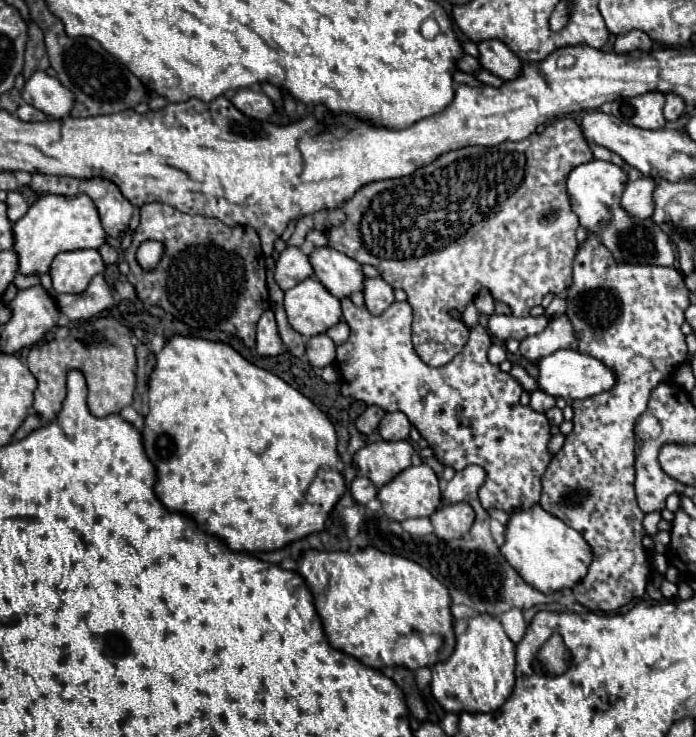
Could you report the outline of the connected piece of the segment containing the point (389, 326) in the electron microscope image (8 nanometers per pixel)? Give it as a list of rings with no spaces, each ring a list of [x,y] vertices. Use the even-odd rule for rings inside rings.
[[[342,299],[342,311],[344,311],[344,319],[346,319],[348,325],[350,325],[350,339],[348,339],[344,345],[338,347],[338,357],[336,357],[336,365],[338,365],[338,369],[342,371],[342,393],[344,393],[344,395],[350,395],[350,397],[354,397],[354,399],[366,401],[366,405],[380,405],[380,407],[382,407],[384,411],[388,411],[388,413],[392,413],[392,411],[402,411],[402,413],[408,417],[408,421],[420,431],[420,435],[432,445],[434,457],[436,457],[442,465],[450,465],[450,467],[478,465],[478,467],[482,467],[482,469],[486,471],[486,481],[484,481],[484,485],[482,485],[480,491],[478,491],[478,499],[480,499],[480,503],[482,503],[482,507],[484,507],[486,511],[490,511],[490,509],[502,509],[502,511],[506,511],[506,513],[514,513],[514,511],[524,511],[524,509],[534,507],[534,505],[538,503],[538,499],[540,499],[540,479],[542,479],[542,475],[544,475],[544,471],[546,471],[546,467],[548,467],[548,463],[550,463],[550,459],[552,459],[552,453],[548,451],[548,441],[550,441],[550,437],[552,437],[552,435],[550,435],[550,423],[548,423],[548,419],[546,419],[544,413],[536,413],[532,407],[526,407],[526,405],[520,403],[522,385],[520,385],[510,373],[504,373],[504,371],[498,369],[498,365],[488,363],[486,353],[488,353],[488,349],[490,349],[490,345],[492,345],[492,339],[488,337],[486,329],[484,329],[482,325],[476,325],[474,329],[470,329],[470,339],[466,341],[464,349],[462,349],[450,363],[446,363],[446,365],[442,365],[442,367],[430,367],[430,365],[426,365],[426,363],[416,355],[416,351],[414,351],[414,347],[412,347],[412,341],[410,341],[410,335],[412,335],[412,307],[410,307],[406,301],[404,301],[404,303],[392,303],[382,315],[376,317],[376,315],[370,315],[370,311],[368,311],[366,307],[356,307],[350,299]]]

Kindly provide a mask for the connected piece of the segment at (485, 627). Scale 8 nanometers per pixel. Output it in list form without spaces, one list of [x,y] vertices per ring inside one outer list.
[[[478,615],[472,619],[458,619],[454,623],[456,633],[456,649],[452,657],[444,663],[436,663],[432,667],[432,695],[442,705],[446,713],[492,713],[502,707],[502,703],[510,697],[514,689],[514,651],[516,645],[510,643],[508,635],[504,633],[500,621],[496,621],[492,615]]]

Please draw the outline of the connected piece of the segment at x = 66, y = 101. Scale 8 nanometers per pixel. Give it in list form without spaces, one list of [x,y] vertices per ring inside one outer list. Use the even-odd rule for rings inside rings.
[[[44,71],[32,73],[22,89],[22,99],[54,119],[68,115],[74,103],[74,95],[70,95],[56,77],[50,77]]]

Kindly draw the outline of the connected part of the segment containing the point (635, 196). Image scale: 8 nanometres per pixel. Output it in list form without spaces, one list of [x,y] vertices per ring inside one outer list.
[[[640,177],[636,181],[630,181],[622,195],[622,207],[640,219],[650,217],[654,213],[654,187],[658,187],[658,181],[654,177]]]

